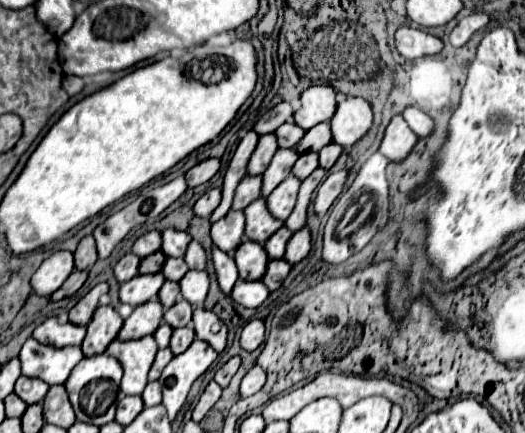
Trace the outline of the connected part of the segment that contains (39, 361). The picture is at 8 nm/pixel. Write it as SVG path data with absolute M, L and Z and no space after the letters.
M31 337L25 341L19 359L25 377L43 379L49 385L63 385L73 367L83 359L83 351L81 347L53 349Z

